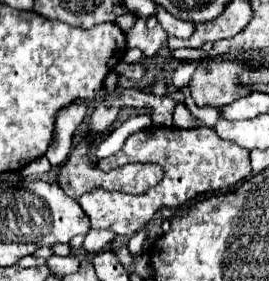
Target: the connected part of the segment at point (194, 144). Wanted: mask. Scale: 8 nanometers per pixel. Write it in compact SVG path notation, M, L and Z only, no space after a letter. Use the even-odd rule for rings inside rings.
M206 126L196 128L196 130L176 130L176 128L142 130L128 137L120 148L120 152L98 160L98 168L108 172L112 168L118 168L130 162L156 162L162 166L164 176L154 188L150 188L142 196L96 190L92 194L84 194L82 198L78 198L82 210L90 218L92 228L108 228L120 236L132 236L138 228L142 228L152 218L152 212L156 212L158 208L162 206L178 208L186 200L198 194L226 190L246 180L252 172L250 150L234 142L222 140L214 130Z

